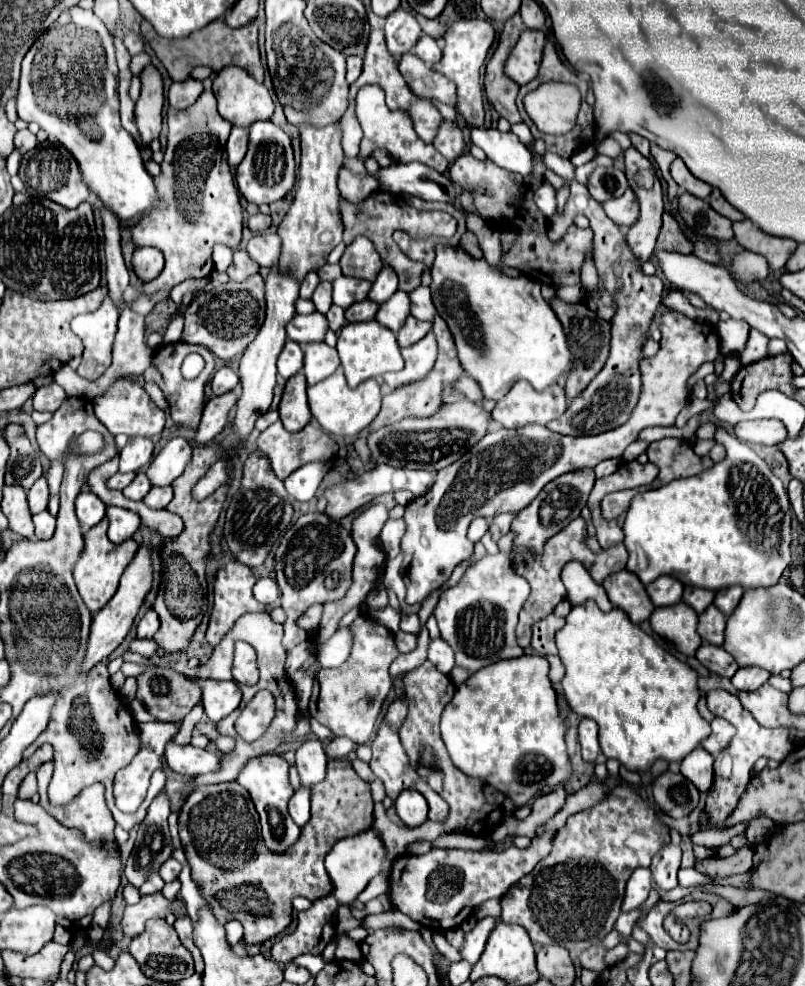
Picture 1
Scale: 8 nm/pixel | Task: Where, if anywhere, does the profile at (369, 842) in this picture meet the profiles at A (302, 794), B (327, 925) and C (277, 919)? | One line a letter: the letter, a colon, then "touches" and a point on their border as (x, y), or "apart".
A: apart
B: touches (336, 899)
C: touches (329, 852)

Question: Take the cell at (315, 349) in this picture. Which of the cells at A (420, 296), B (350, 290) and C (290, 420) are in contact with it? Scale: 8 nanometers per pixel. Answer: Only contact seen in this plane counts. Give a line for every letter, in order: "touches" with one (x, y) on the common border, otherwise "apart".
A: apart
B: apart
C: touches (305, 378)

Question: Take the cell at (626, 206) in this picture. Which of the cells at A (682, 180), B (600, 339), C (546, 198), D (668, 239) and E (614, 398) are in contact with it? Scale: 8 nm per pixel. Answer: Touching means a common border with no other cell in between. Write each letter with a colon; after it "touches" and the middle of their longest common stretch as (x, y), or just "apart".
A: apart
B: apart
C: apart
D: apart
E: touches (611, 218)

